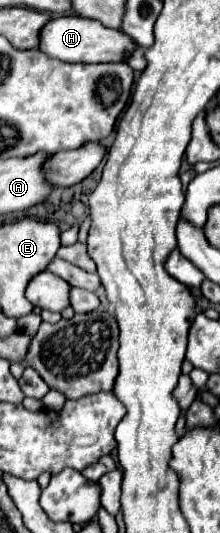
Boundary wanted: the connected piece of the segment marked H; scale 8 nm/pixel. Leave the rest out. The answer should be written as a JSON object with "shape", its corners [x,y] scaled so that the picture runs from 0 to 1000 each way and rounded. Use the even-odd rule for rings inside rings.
{"shape":[[[273,30],[236,34],[182,56],[182,94],[227,109],[291,113],[291,116],[536,116],[573,109],[573,98],[609,90],[609,75],[564,60],[500,56],[436,38],[373,34],[373,30]]]}

